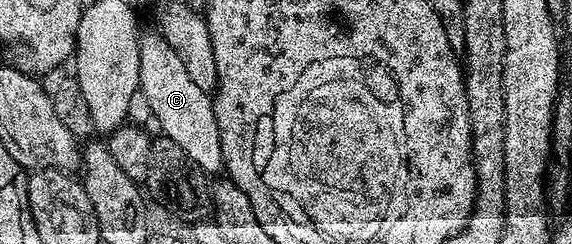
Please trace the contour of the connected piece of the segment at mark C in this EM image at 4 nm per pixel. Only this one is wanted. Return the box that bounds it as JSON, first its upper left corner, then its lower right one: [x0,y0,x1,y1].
[138,32,224,176]

